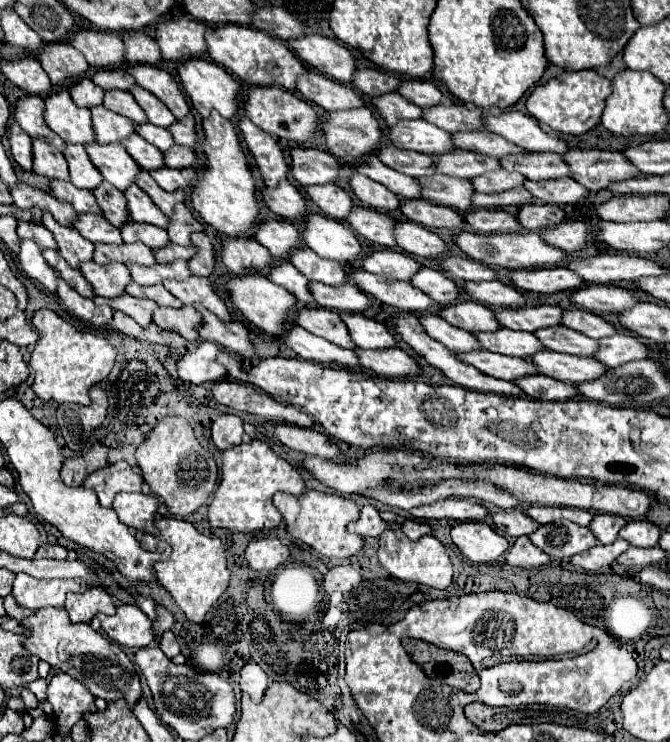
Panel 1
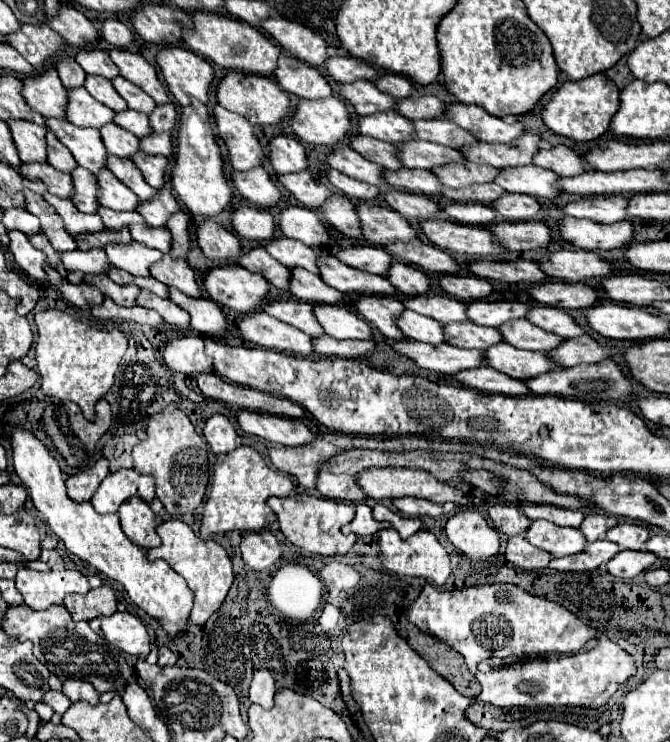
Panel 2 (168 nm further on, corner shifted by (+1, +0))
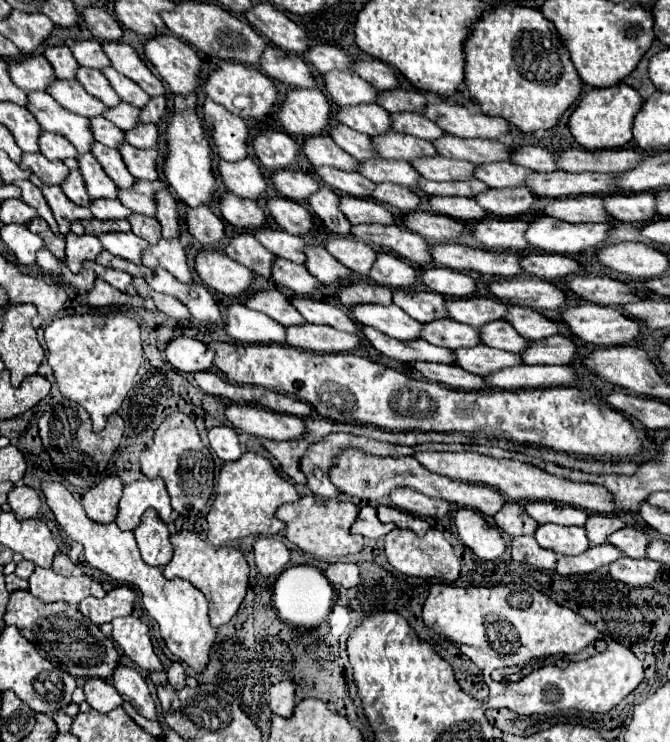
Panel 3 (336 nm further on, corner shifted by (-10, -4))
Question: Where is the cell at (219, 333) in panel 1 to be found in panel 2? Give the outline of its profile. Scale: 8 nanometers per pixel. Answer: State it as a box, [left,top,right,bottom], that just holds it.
[169,288,227,336]

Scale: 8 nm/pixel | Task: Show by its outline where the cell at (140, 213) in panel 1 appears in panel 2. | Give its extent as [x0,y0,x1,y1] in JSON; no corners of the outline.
[97,170,139,210]

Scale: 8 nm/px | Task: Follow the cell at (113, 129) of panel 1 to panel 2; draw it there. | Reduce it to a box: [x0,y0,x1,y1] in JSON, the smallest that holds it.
[65,88,115,128]

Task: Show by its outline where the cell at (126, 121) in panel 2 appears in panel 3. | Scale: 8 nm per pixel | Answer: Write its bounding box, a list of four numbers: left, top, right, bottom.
[104,102,140,132]

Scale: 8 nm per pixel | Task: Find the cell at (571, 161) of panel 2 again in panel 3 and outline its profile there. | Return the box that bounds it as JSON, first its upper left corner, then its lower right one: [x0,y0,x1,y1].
[512,146,558,172]

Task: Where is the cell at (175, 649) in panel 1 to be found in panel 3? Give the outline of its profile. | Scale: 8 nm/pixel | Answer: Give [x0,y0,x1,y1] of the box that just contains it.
[168,662,186,688]

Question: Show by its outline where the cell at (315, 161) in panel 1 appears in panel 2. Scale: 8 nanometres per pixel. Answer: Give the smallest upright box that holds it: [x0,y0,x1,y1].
[269,136,307,174]

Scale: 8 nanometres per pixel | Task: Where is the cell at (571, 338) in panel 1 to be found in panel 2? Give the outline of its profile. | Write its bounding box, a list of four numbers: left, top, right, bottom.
[497,320,561,352]

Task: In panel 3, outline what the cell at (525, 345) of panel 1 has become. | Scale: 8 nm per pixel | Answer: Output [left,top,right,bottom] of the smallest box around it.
[422,318,480,350]

